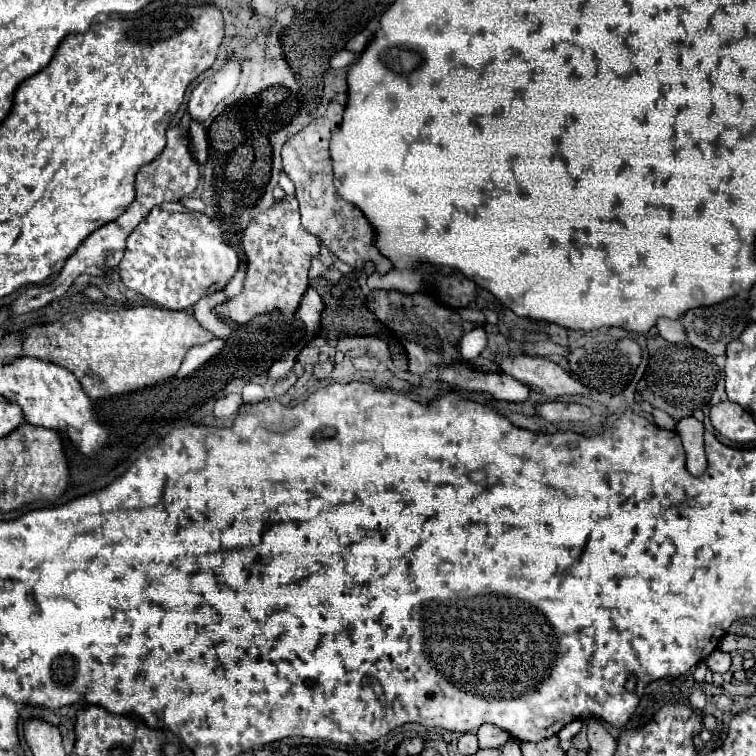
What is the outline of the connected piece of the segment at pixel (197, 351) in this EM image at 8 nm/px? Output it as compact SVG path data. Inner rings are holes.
M213 338L211 342L207 344L197 344L193 346L187 354L185 354L185 360L177 372L177 376L187 376L187 374L193 374L197 368L201 368L205 362L209 362L215 354L219 354L223 350L223 340L219 338Z

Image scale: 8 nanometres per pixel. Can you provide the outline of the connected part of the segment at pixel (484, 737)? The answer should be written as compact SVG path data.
M483 724L477 732L477 738L479 738L479 748L499 748L501 744L505 744L509 740L505 730L501 730L493 724Z

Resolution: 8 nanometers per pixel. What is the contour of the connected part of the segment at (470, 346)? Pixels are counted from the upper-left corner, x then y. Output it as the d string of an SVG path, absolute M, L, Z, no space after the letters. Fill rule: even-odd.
M473 328L469 336L463 336L459 342L459 350L465 358L479 356L487 346L487 334L483 328Z

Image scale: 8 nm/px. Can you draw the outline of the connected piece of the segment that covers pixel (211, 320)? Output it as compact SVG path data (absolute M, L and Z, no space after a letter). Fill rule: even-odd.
M217 292L217 294L205 296L205 298L201 298L201 300L193 306L193 310L195 310L195 318L199 320L199 324L205 326L205 328L211 330L211 332L217 332L219 326L221 326L219 318L217 318L217 314L215 314L215 310L213 310L215 304L219 302L217 298L225 298L225 294L223 294L223 292Z

